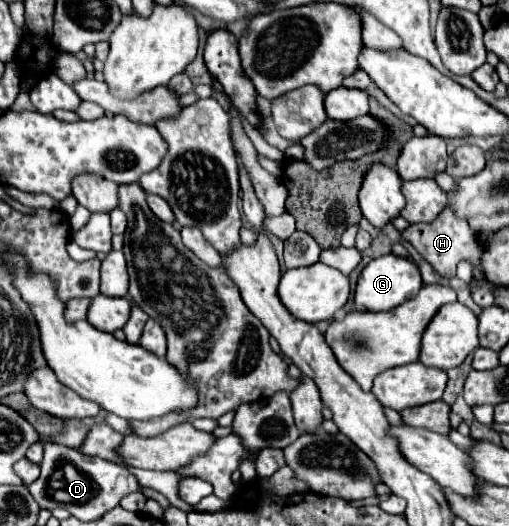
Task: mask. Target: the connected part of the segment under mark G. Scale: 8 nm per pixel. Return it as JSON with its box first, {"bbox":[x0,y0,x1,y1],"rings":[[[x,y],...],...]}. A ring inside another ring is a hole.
{"bbox":[354,253,422,311],"rings":[[[392,253],[382,255],[378,259],[372,259],[360,273],[356,295],[354,295],[354,305],[358,311],[390,311],[402,305],[404,301],[412,299],[414,295],[418,295],[420,287],[422,287],[420,269],[412,257],[396,257]]]}

